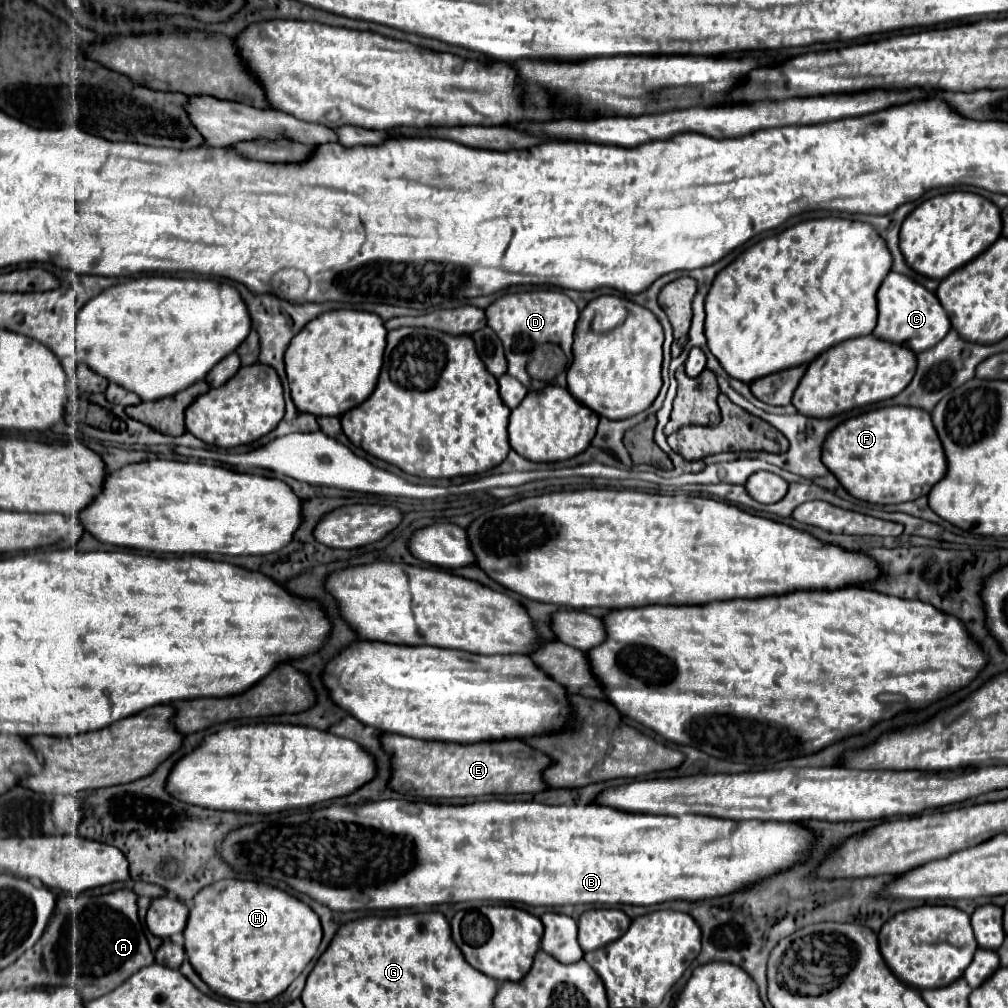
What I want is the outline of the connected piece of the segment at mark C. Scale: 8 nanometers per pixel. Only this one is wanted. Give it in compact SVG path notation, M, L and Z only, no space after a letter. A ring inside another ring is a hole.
M890 271L878 289L878 325L874 335L898 345L906 345L914 353L934 347L950 329L950 319L934 293L914 283L910 277Z

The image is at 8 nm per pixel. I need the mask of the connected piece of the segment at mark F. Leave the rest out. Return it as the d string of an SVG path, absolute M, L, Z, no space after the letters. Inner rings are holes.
M884 407L840 423L822 445L828 471L856 499L880 505L914 501L944 477L946 457L930 413L916 407Z

